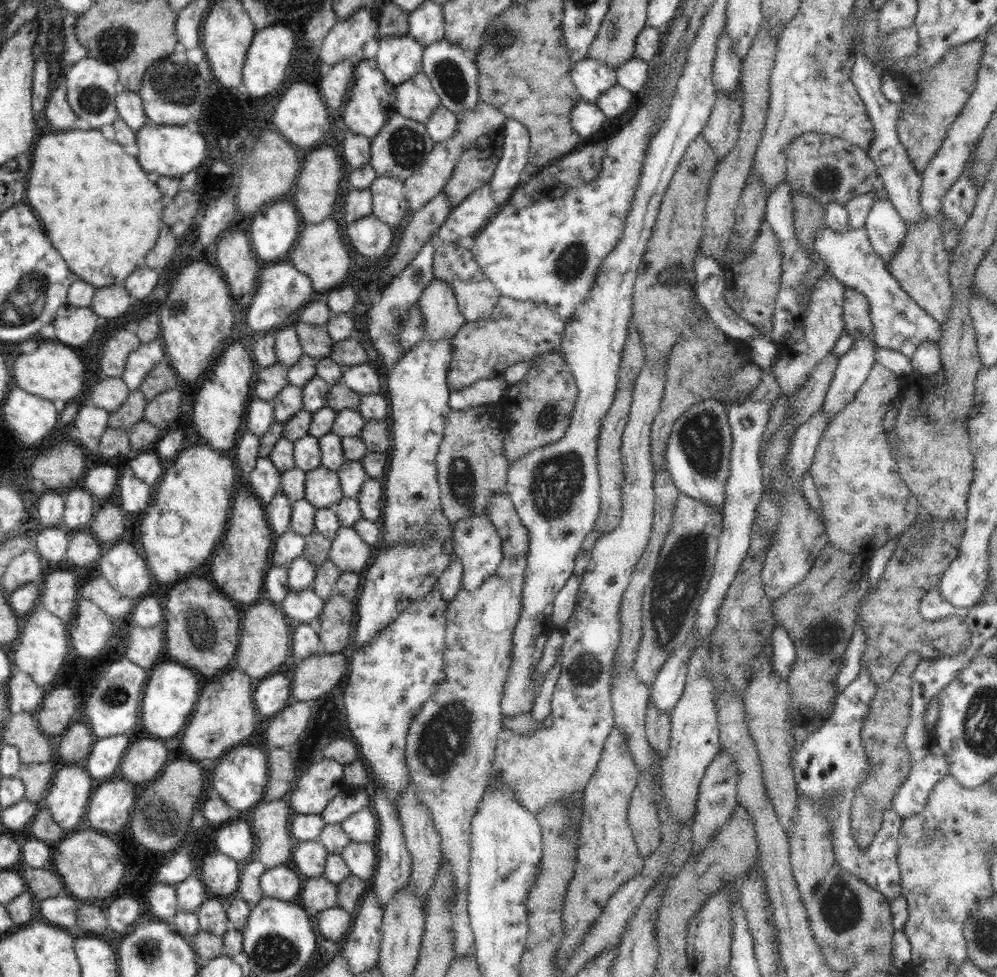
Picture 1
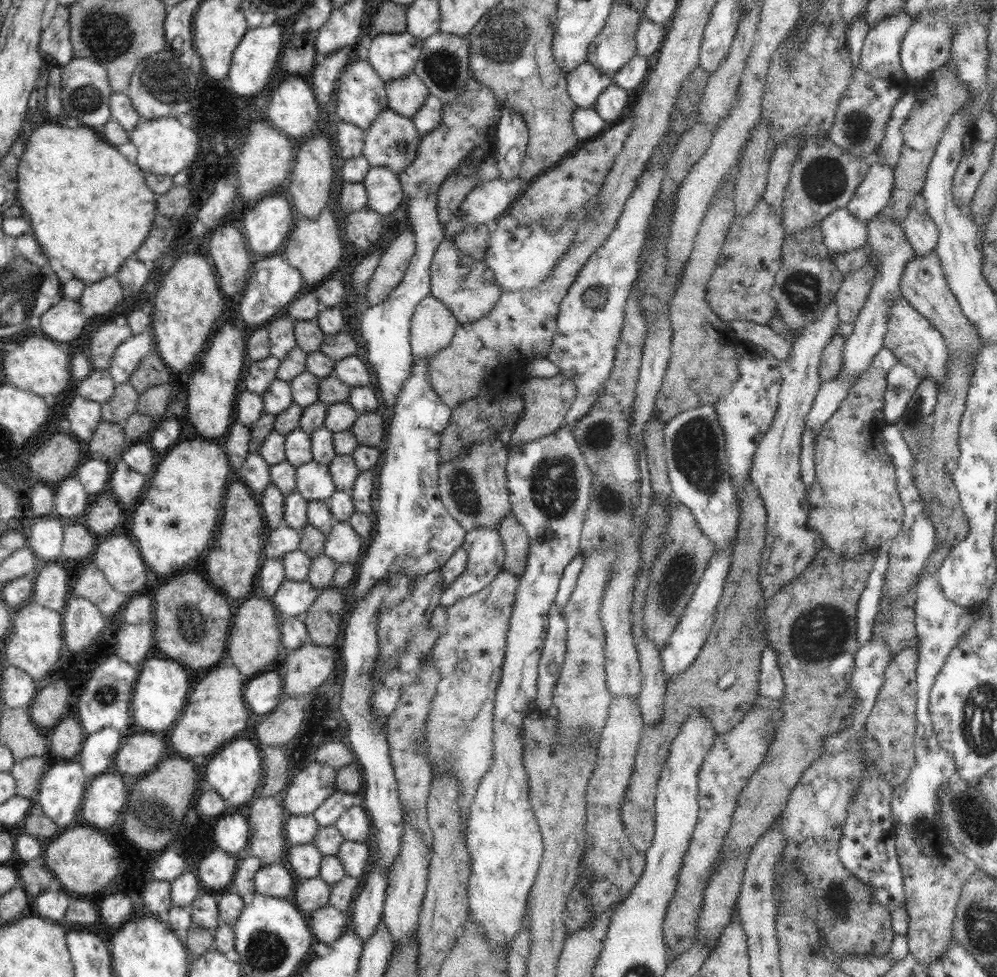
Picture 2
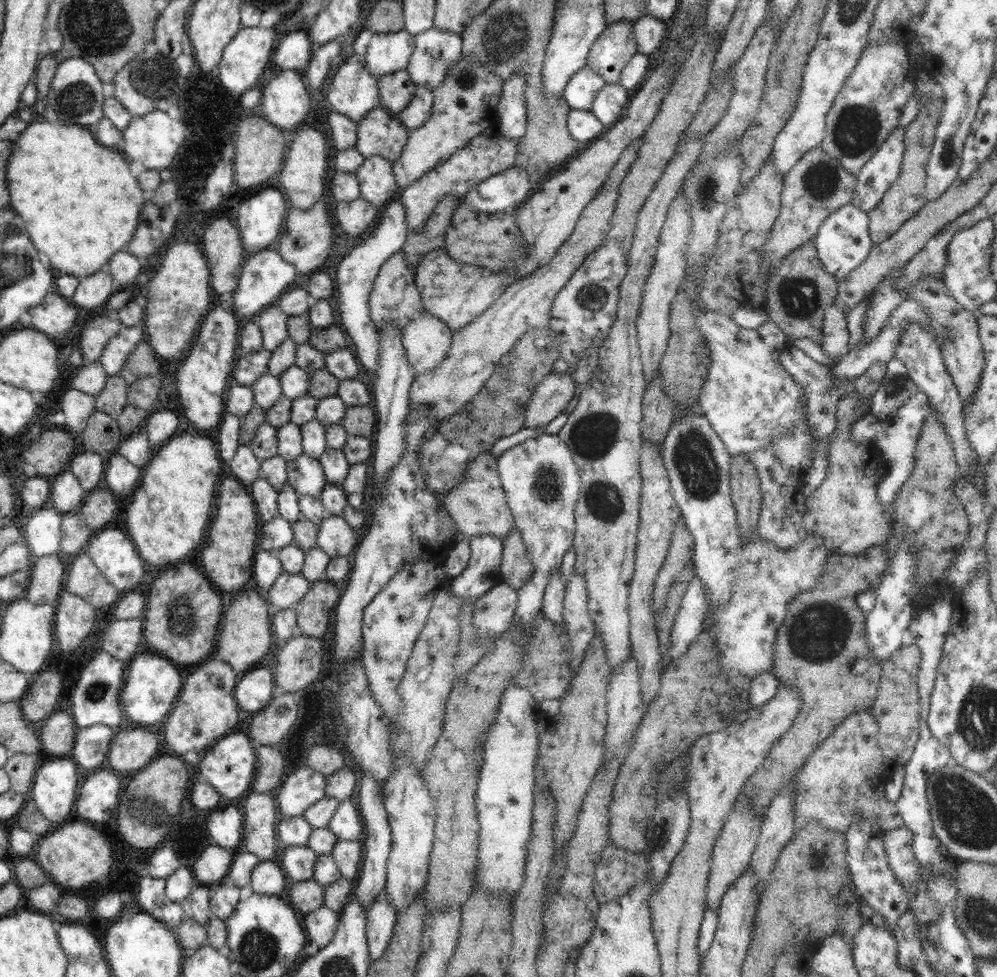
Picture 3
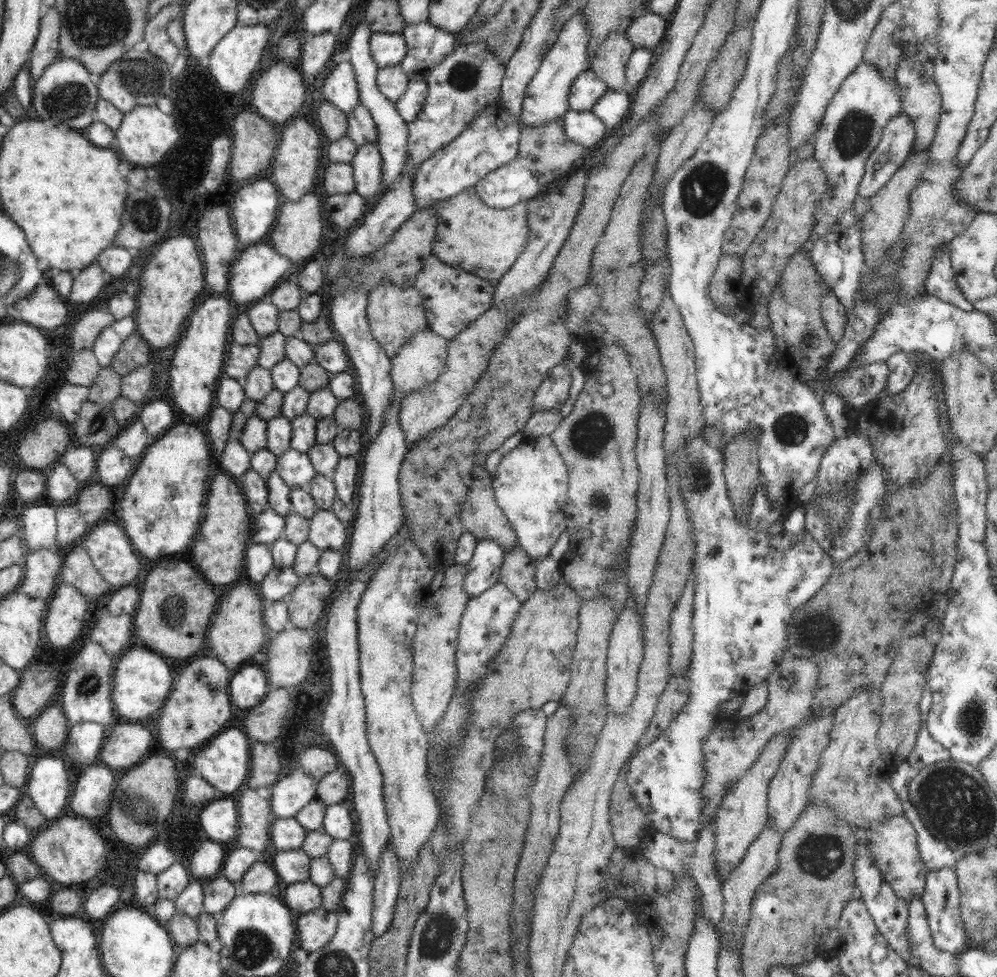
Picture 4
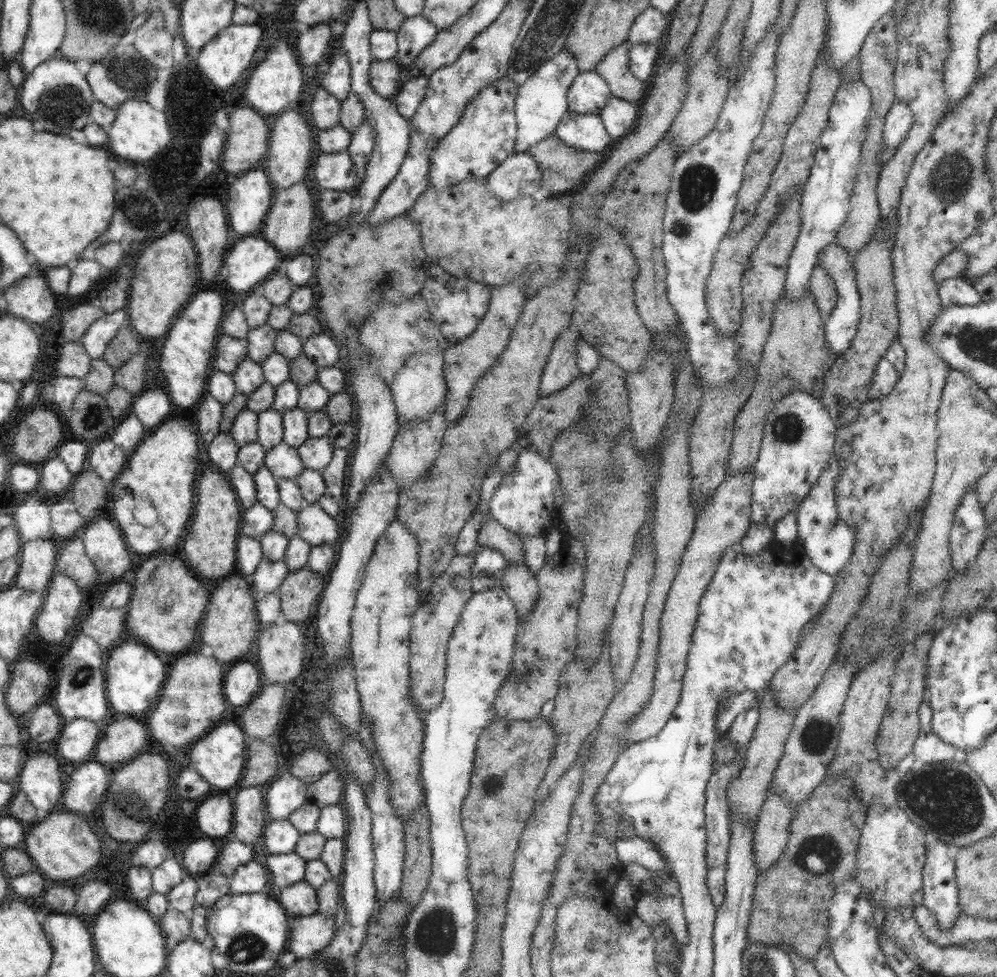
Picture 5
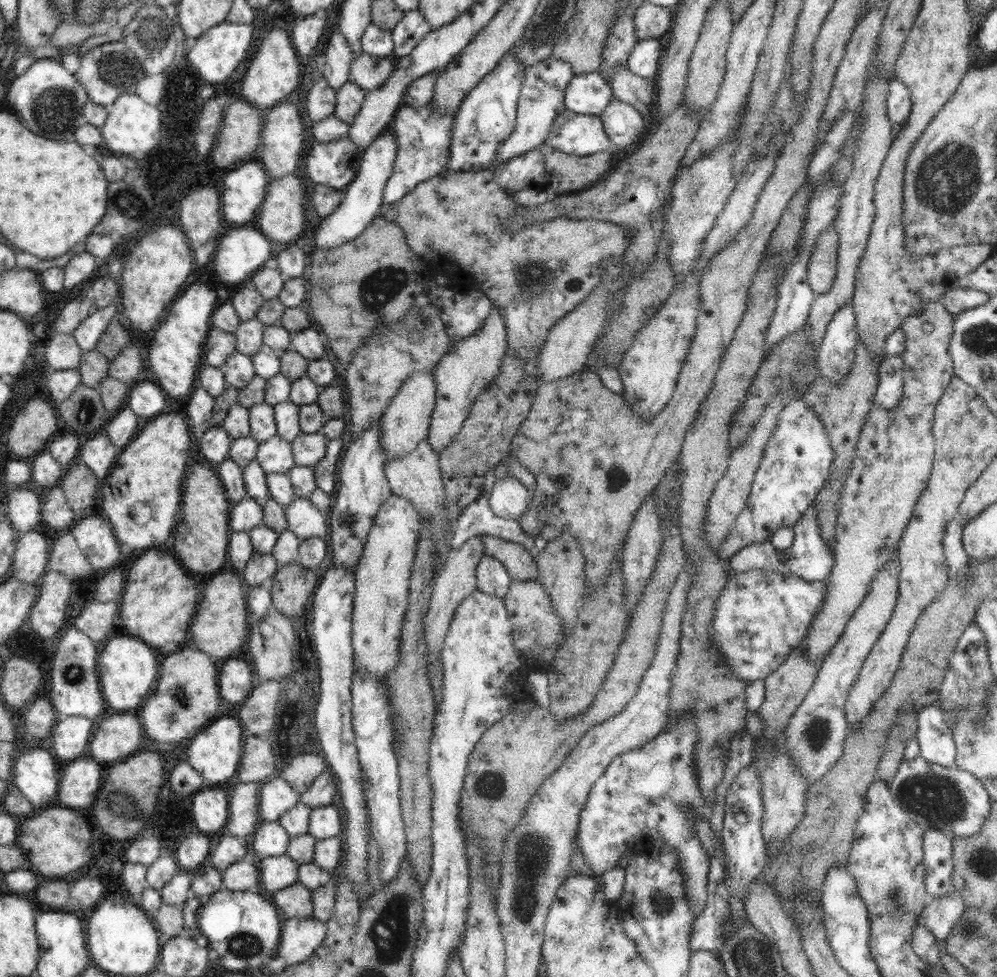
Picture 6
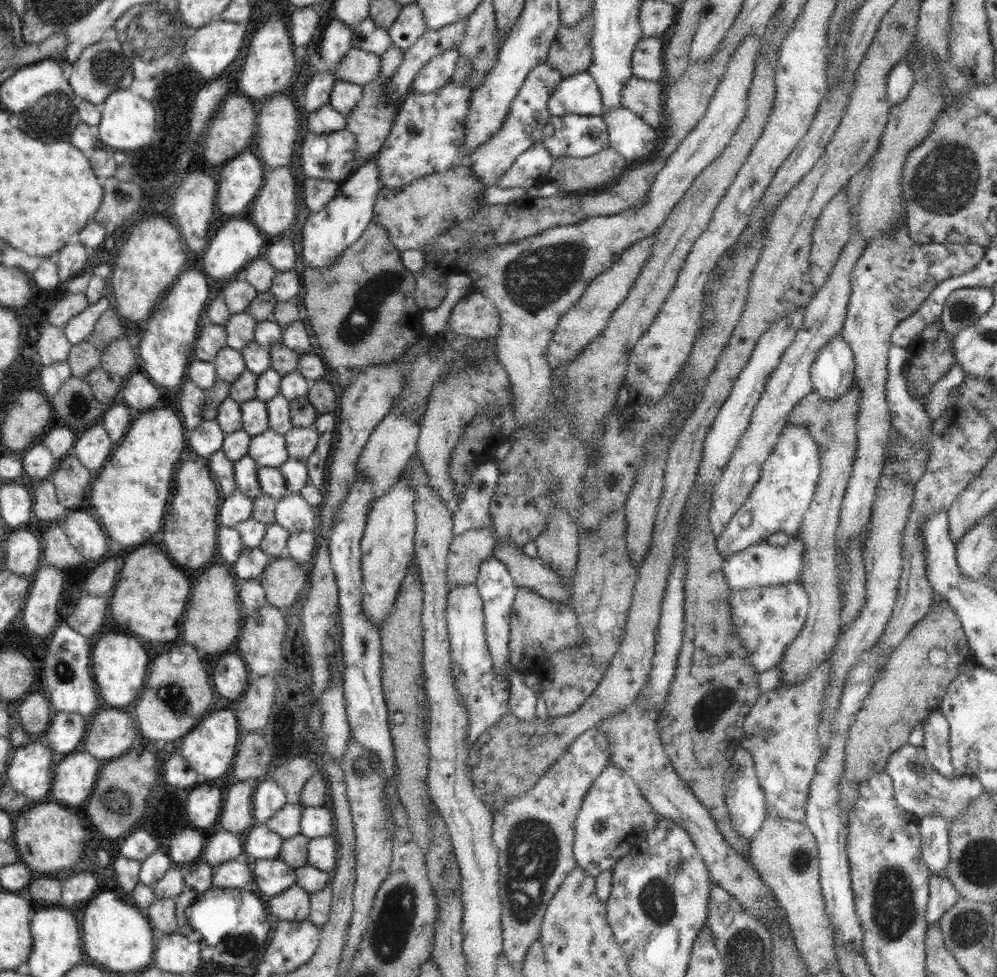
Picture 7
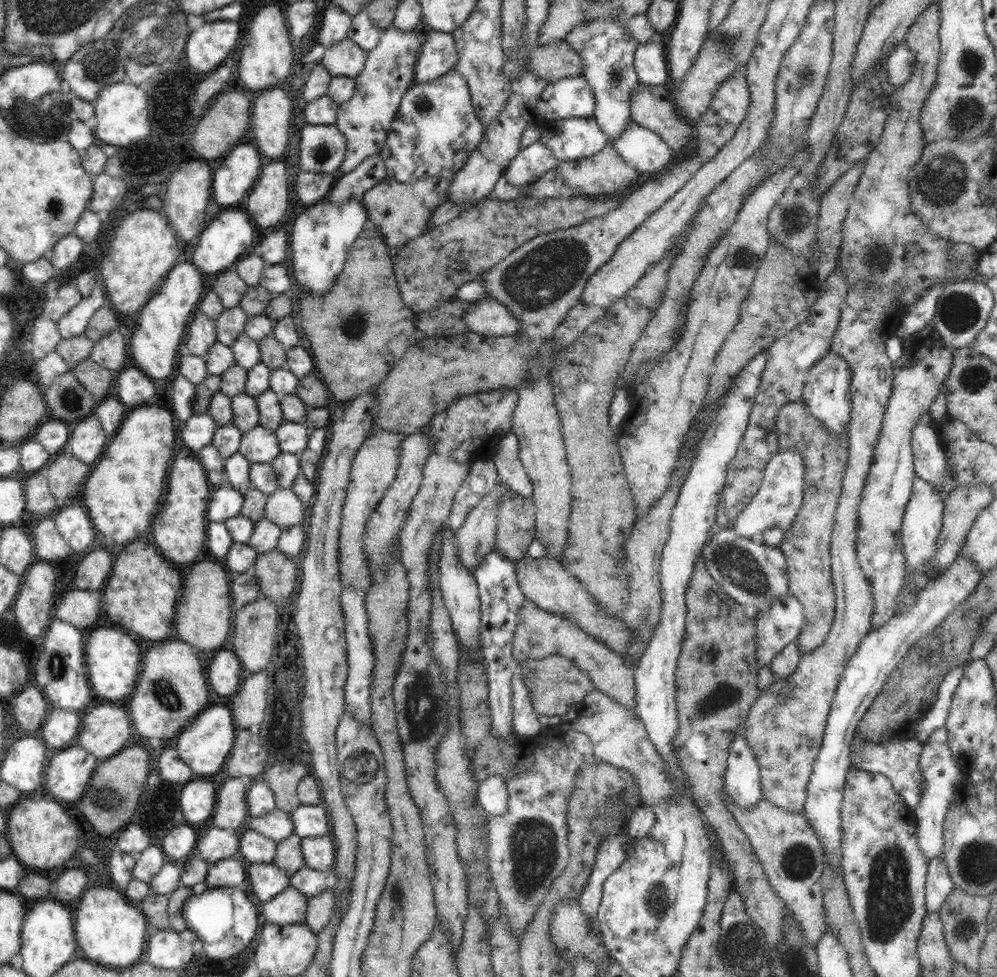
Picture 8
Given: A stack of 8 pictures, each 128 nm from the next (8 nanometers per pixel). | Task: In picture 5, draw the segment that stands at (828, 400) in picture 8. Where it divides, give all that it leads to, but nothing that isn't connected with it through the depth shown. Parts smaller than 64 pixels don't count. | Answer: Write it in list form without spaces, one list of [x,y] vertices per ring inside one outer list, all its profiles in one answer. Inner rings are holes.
[[[832,241],[830,244],[824,246],[824,248],[820,250],[820,253],[818,253],[817,264],[822,264],[822,268],[830,274],[837,293],[836,306],[834,306],[834,310],[829,313],[829,316],[824,319],[826,343],[828,343],[830,349],[834,349],[836,353],[842,354],[850,347],[850,343],[852,343],[852,339],[856,336],[860,322],[861,296],[857,288],[855,262],[852,261],[852,257],[850,257],[850,253],[848,253],[846,247],[842,247],[842,245],[838,245],[836,241]]]

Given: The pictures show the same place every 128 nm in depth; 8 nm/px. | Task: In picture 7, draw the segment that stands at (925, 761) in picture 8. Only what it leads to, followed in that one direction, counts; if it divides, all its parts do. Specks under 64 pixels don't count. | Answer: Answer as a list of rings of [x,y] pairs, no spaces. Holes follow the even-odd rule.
[[[934,709],[930,716],[922,721],[924,724],[924,748],[926,757],[933,765],[933,769],[942,773],[946,779],[956,777],[950,756],[949,726],[946,717],[940,709]],[[940,814],[919,819],[921,853],[931,872],[944,875],[949,862],[948,820]]]

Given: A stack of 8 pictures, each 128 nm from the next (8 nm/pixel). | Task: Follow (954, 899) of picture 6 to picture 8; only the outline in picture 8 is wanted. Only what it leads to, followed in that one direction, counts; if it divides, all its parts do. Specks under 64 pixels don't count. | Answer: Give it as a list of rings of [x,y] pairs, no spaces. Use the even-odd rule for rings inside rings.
[[[928,859],[926,876],[925,904],[929,912],[936,912],[942,908],[955,884],[950,878],[947,866],[942,859]]]

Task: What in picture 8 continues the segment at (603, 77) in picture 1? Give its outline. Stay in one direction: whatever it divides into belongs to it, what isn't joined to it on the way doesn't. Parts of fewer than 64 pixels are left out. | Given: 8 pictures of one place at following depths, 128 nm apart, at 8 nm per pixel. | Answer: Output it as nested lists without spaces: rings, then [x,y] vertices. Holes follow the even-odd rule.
[[[582,75],[549,83],[540,96],[535,112],[541,122],[592,116],[596,108],[592,91]]]

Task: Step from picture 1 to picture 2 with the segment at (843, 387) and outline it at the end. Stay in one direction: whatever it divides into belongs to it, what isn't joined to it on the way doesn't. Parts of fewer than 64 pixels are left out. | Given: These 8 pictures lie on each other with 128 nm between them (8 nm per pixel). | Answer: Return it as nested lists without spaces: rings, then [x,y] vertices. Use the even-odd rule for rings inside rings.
[[[875,217],[867,222],[868,246],[876,258],[876,277],[867,300],[860,310],[856,321],[853,322],[853,330],[850,336],[844,340],[844,353],[842,353],[842,372],[848,380],[856,381],[857,378],[868,370],[876,354],[883,349],[883,342],[887,334],[886,319],[888,319],[888,305],[890,300],[900,295],[900,282],[904,274],[906,263],[914,257],[914,249],[906,238],[906,233],[900,224],[892,221],[890,217]]]

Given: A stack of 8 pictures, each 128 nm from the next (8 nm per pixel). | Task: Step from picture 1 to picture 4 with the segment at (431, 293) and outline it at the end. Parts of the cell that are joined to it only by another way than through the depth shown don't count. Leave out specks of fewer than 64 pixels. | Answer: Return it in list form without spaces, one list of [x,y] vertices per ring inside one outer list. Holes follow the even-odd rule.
[[[430,326],[410,337],[400,347],[398,353],[391,358],[391,379],[393,387],[400,389],[404,393],[404,397],[406,397],[412,391],[422,389],[424,385],[434,383],[438,375],[445,370],[448,345],[449,340],[446,337],[442,337],[442,335],[436,334]]]

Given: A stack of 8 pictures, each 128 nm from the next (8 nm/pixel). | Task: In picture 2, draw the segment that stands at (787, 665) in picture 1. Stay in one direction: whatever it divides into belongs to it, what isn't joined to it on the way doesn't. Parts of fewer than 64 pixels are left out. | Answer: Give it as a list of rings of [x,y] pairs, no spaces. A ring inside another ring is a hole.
[[[772,645],[762,650],[760,658],[760,684],[757,693],[773,699],[781,699],[784,694],[784,679],[780,665],[778,665],[778,653]]]

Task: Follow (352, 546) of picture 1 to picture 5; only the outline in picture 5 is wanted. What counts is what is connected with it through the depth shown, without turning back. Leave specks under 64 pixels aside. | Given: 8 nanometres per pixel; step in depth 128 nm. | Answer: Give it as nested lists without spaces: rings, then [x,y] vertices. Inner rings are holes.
[[[306,504],[298,511],[297,536],[309,542],[311,546],[336,545],[342,528],[339,520],[330,517],[319,504]]]

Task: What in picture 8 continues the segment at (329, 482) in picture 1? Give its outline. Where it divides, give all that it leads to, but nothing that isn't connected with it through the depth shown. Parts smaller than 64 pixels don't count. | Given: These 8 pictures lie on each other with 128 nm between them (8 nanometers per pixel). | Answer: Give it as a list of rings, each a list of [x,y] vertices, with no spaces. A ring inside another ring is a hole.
[[[256,426],[248,432],[242,432],[238,452],[252,463],[271,463],[281,450],[273,430],[265,426]]]

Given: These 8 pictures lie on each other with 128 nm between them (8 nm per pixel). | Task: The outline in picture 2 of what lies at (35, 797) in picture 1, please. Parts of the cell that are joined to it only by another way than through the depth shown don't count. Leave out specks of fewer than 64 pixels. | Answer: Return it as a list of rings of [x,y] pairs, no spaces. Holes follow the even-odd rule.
[[[24,758],[24,760],[15,760],[10,774],[14,777],[16,783],[16,793],[30,800],[38,793],[38,786],[44,772],[48,766],[42,758]]]

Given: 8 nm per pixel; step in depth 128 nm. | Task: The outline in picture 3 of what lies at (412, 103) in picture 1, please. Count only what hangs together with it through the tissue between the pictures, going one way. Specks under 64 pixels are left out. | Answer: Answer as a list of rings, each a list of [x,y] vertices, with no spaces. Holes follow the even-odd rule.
[[[397,71],[378,80],[380,100],[389,112],[402,112],[417,92],[417,85],[406,71]]]

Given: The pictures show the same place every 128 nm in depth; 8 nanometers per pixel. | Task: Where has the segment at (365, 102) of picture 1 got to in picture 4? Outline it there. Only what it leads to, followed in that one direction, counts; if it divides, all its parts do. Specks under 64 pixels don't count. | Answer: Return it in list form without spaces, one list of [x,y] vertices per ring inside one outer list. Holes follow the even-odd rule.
[[[348,61],[336,63],[335,65],[336,67],[324,82],[322,94],[336,108],[348,113],[354,106],[360,104],[358,82],[353,67]]]

